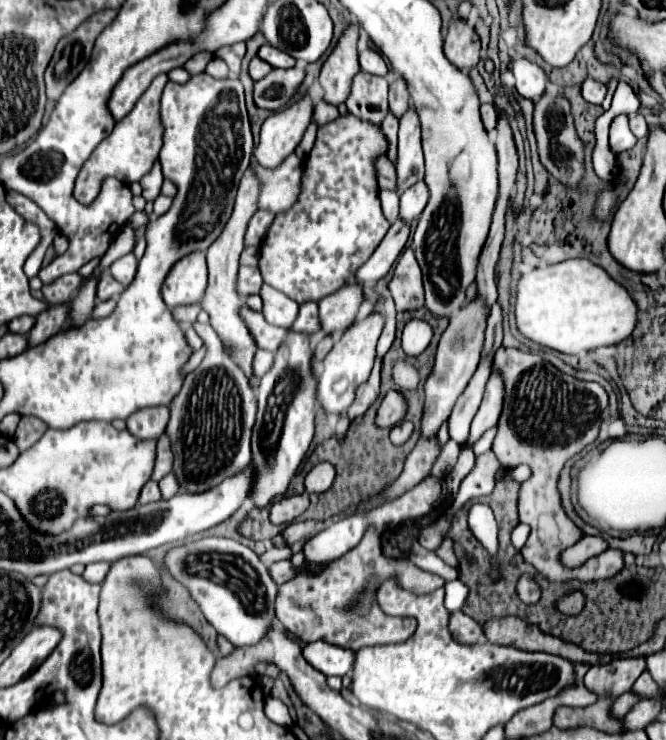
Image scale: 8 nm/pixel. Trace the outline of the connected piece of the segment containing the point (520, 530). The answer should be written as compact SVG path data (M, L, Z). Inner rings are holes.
M518 524L518 526L514 528L514 532L512 532L512 544L514 544L514 548L520 550L520 548L526 544L528 534L530 534L530 526L528 526L528 524Z

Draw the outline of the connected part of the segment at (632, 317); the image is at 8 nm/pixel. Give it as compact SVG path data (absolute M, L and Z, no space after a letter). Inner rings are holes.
M572 258L524 274L516 294L516 324L528 338L564 354L582 354L626 340L638 322L638 306L630 292L602 266Z

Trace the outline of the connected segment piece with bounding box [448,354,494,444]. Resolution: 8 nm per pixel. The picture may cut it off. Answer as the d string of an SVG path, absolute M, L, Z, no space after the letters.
M488 354L488 356L484 356L480 360L478 370L474 372L474 376L470 378L466 390L458 396L458 400L456 400L454 408L452 408L452 414L448 418L448 428L450 428L450 438L456 440L458 444L464 444L468 440L472 418L478 412L486 380L492 374L492 364L494 364L492 354Z

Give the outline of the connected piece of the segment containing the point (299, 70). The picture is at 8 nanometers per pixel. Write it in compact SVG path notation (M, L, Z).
M298 62L294 68L288 70L274 68L262 80L254 82L254 102L258 104L258 108L280 110L292 98L302 80L304 80L304 62Z

